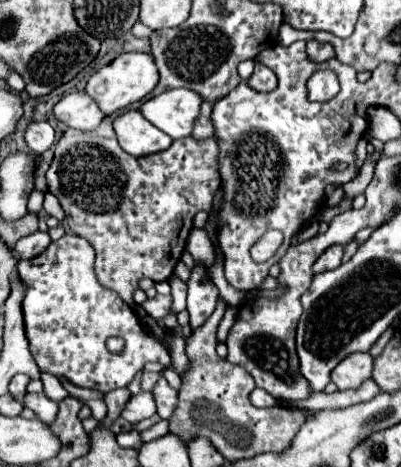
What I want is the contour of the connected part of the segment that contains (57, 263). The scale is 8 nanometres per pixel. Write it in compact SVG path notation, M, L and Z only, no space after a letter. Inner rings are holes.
M66 234L52 242L40 256L20 260L16 272L24 272L28 284L22 302L24 324L30 352L42 372L66 378L82 388L110 392L124 388L146 362L170 364L164 344L142 328L132 308L122 304L118 294L98 284L94 276L94 248L88 240ZM110 336L126 342L122 352L114 354L106 348L106 338Z

